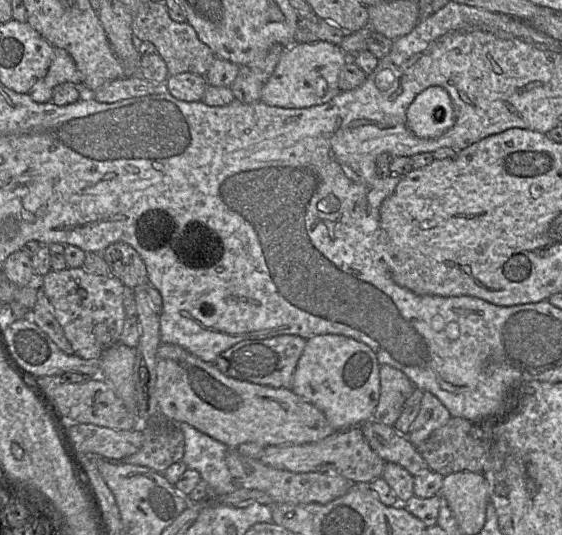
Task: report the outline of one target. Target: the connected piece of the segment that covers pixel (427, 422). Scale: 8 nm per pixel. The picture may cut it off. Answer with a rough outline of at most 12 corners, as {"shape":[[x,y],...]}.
{"shape":[[429,391],[406,437],[416,447],[451,417]]}

